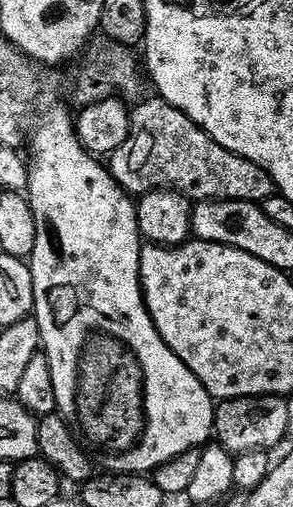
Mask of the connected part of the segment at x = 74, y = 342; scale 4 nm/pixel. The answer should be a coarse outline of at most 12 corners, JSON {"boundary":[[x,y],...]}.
{"boundary":[[31,130],[26,258],[56,412],[107,472],[213,436],[140,289],[135,200]]}

